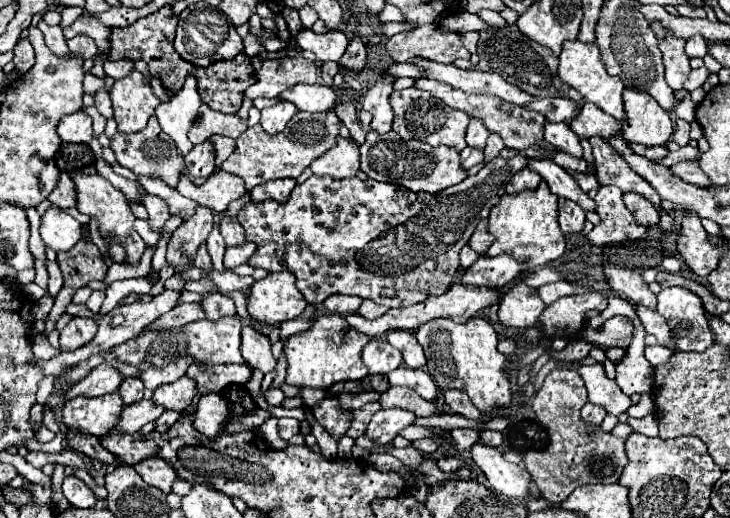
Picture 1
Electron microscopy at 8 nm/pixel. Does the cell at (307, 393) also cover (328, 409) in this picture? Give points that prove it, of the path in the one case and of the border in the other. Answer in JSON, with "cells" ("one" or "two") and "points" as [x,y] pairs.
{"cells":"two","points":[[311,409],[313,407],[316,407],[316,404],[318,404],[318,402],[321,402],[322,400],[331,397]]}

